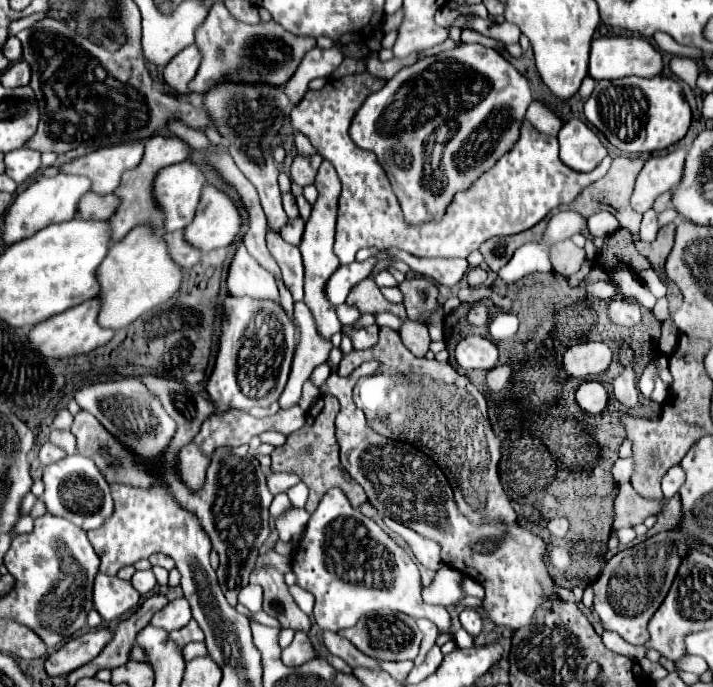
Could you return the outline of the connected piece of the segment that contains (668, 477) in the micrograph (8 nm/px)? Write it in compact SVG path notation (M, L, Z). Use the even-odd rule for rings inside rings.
M679 465L671 467L671 469L665 473L665 477L663 477L663 495L665 495L667 499L673 497L673 495L677 495L679 487L683 485L683 481L685 481L685 471L683 471Z

